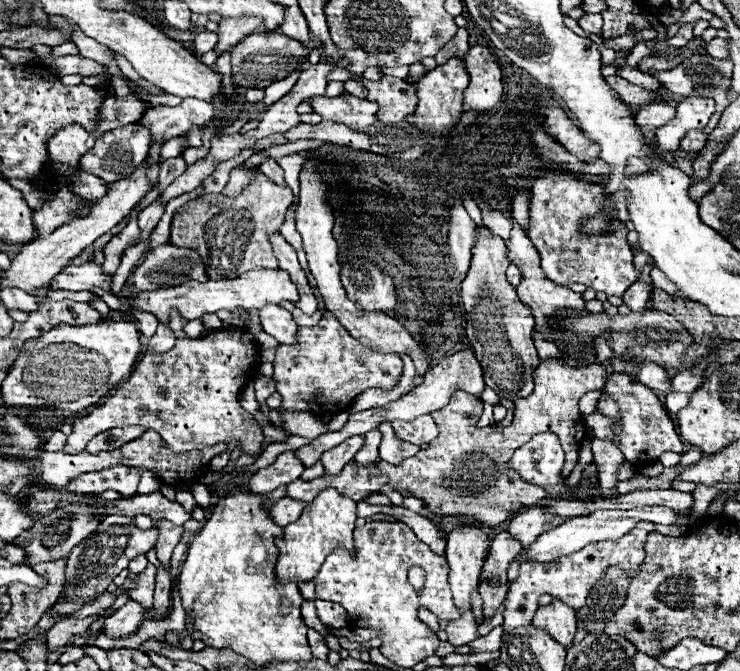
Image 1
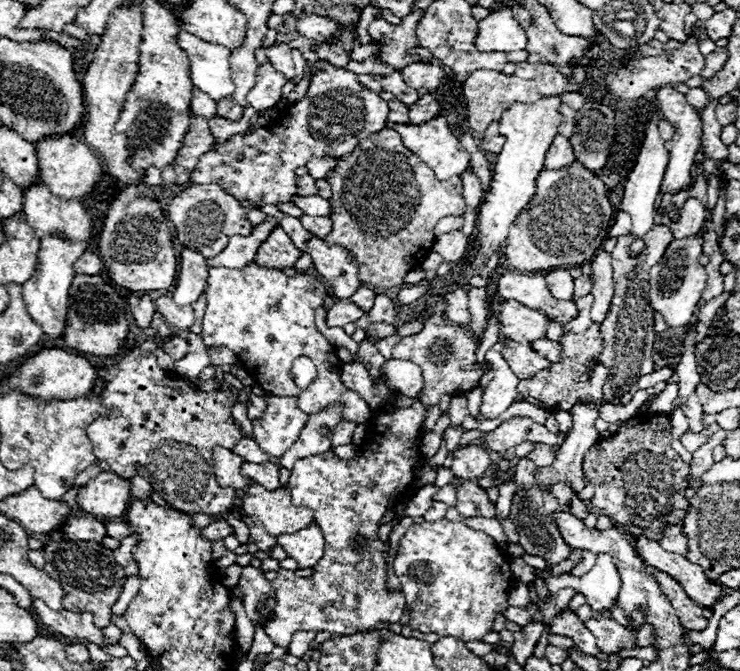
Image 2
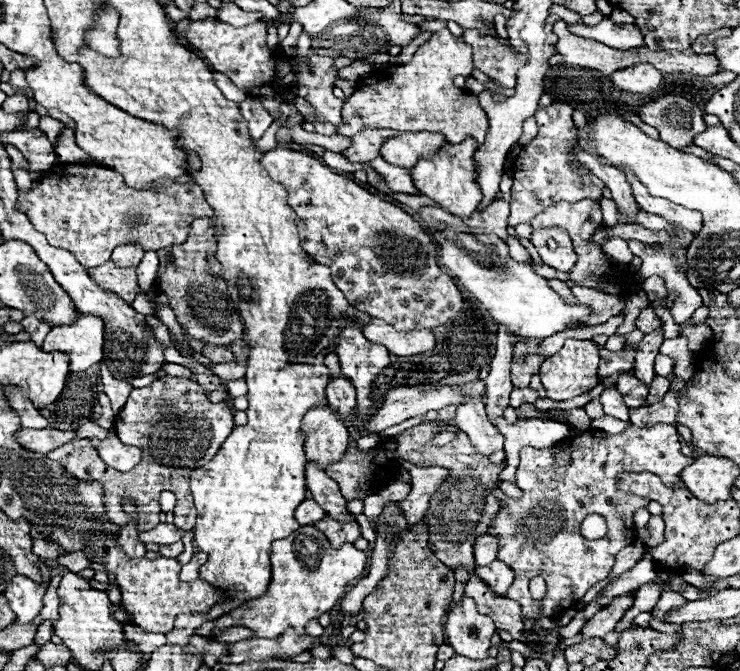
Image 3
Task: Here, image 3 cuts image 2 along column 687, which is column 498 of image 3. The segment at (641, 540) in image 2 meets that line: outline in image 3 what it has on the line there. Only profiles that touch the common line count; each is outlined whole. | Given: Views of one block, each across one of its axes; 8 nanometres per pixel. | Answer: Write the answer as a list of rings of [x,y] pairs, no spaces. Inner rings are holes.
[[[494,560],[488,566],[476,568],[476,576],[480,576],[496,594],[504,594],[514,580],[512,568],[508,568],[506,562],[500,562],[500,560]]]

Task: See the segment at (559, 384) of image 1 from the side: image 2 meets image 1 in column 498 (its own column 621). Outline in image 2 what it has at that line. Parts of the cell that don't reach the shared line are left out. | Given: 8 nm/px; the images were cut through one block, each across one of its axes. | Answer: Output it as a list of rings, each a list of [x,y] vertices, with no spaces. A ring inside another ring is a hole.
[[[640,414],[626,420],[616,434],[608,440],[598,440],[584,454],[582,472],[584,480],[596,490],[592,504],[626,530],[640,528],[640,532],[628,532],[632,536],[644,534],[650,540],[658,540],[666,526],[682,524],[686,516],[688,500],[684,492],[690,464],[682,462],[672,448],[670,418],[666,414]]]

